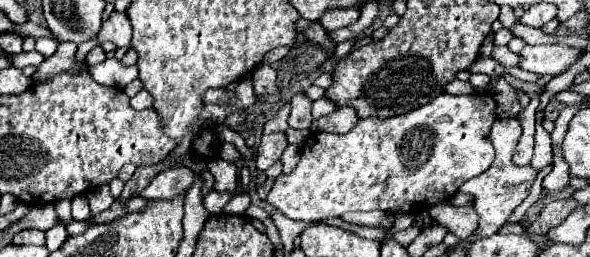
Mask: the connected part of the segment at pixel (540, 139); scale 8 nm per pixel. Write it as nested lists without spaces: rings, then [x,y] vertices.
[[[536,124],[536,144],[534,144],[534,158],[530,162],[536,170],[542,170],[544,166],[552,164],[552,140],[550,134]]]

